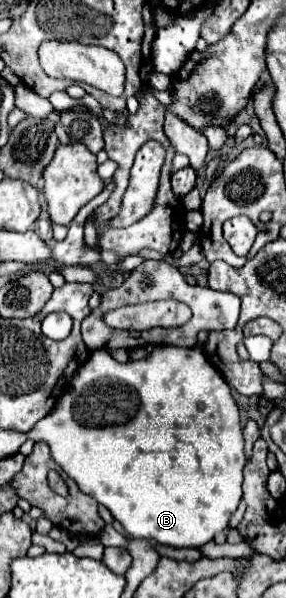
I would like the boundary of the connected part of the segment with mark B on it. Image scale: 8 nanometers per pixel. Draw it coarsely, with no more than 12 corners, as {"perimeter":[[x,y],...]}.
{"perimeter":[[91,352],[27,436],[129,540],[199,548],[241,500],[205,352]]}

